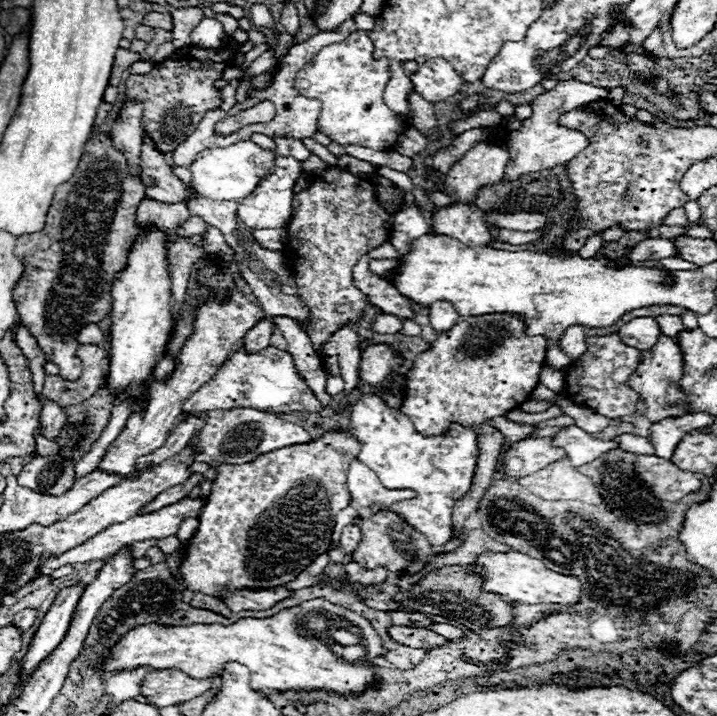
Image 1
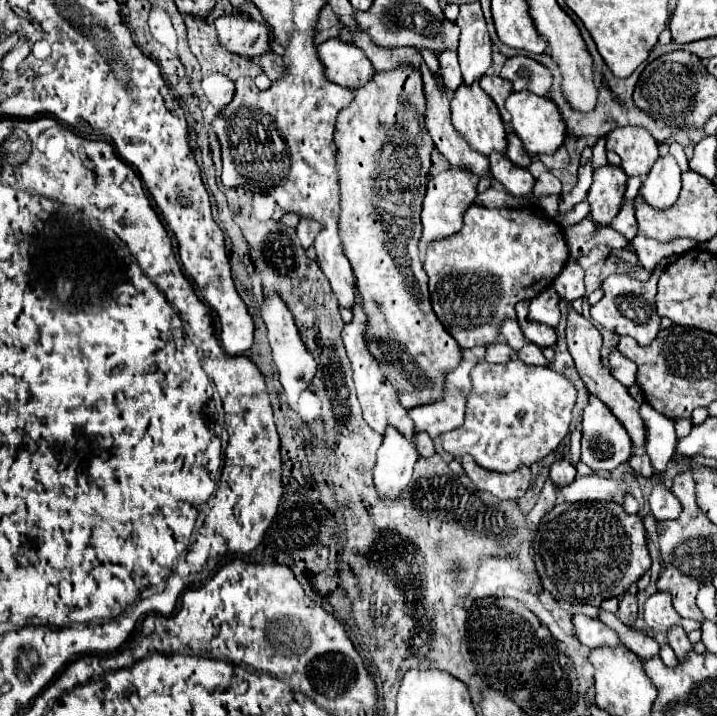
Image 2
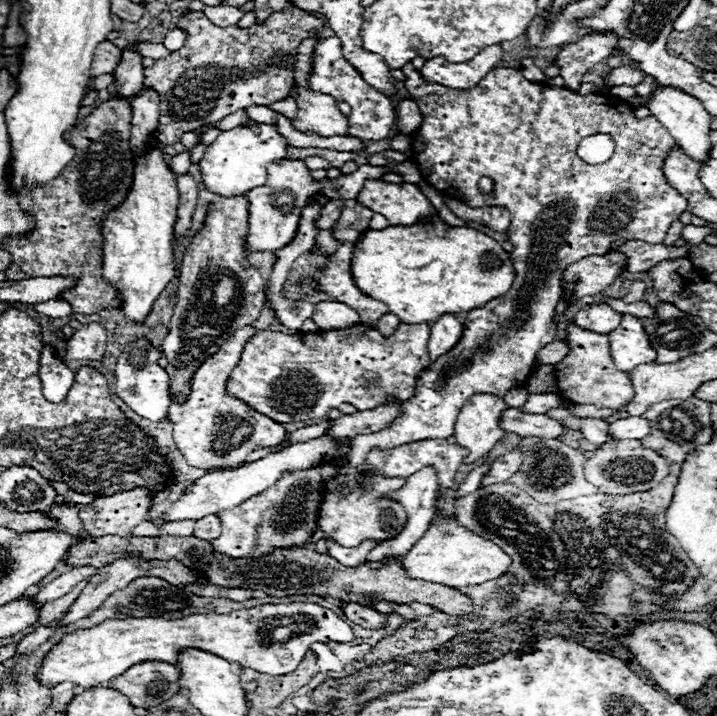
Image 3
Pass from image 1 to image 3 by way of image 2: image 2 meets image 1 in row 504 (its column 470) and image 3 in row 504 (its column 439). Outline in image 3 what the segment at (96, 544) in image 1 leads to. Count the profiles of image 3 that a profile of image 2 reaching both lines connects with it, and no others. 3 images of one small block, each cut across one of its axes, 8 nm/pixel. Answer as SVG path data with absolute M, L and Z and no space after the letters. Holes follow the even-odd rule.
M410 62L402 66L402 72L406 78L404 86L422 114L422 124L418 132L410 134L410 138L414 144L412 156L418 168L422 168L424 180L444 196L452 196L466 206L506 206L510 210L512 222L508 226L508 236L514 246L510 260L516 272L512 288L504 296L498 296L486 302L482 308L468 312L460 342L452 352L438 358L438 362L428 366L418 376L416 394L410 400L402 402L394 424L390 424L382 432L372 432L370 436L354 436L354 440L334 440L332 436L318 436L308 442L286 446L280 452L270 452L268 456L246 462L236 470L208 472L184 490L178 502L174 502L170 510L166 510L164 520L200 520L208 514L236 508L250 496L256 496L258 492L274 486L286 472L314 468L318 464L324 464L326 460L330 460L332 464L342 464L346 468L356 468L366 462L366 456L372 448L390 450L416 440L454 436L456 418L470 396L482 392L504 396L508 388L524 386L534 370L536 352L554 340L556 324L552 322L552 314L556 304L544 304L558 302L560 298L560 288L544 288L544 284L554 274L560 274L568 264L582 258L606 254L616 240L644 240L648 244L662 244L670 224L678 220L678 216L688 208L686 198L680 196L662 174L662 162L668 150L674 146L674 138L664 126L660 126L654 116L638 120L634 116L634 108L618 96L580 96L574 90L552 88L544 82L530 82L520 74L520 70L514 68L492 68L478 86L468 90L452 90L442 88L440 84L430 84L422 80L422 74ZM592 134L610 134L616 142L612 158L604 164L586 164L576 154L580 140ZM482 176L490 176L494 180L494 192L482 194L482 190L478 188L478 180Z

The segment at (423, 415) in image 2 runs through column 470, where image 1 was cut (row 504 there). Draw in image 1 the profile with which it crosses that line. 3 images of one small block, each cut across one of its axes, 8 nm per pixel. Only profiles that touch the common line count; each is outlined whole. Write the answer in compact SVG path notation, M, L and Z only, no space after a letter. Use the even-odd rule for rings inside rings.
M360 460L350 462L350 472L348 472L348 488L352 494L352 500L360 506L370 506L370 504L394 504L400 500L410 500L414 498L414 492L410 490L386 490L378 476Z

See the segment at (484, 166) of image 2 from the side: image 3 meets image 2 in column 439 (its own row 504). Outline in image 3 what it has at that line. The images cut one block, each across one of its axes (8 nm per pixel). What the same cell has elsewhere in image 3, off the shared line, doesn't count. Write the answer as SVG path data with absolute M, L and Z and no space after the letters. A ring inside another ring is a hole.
M134 488L130 492L122 492L122 494L116 494L110 498L96 498L90 504L78 506L78 516L82 520L82 526L92 536L106 536L106 534L130 536L130 528L134 528L148 516L152 496L146 496L146 492L148 492L148 488Z

